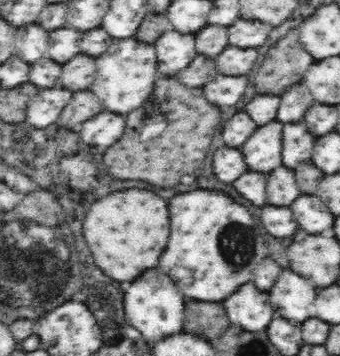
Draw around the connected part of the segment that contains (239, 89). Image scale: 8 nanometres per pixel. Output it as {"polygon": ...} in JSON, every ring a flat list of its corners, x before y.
{"polygon":[[217,76,203,86,203,92,209,102,215,106,235,106,245,94,247,78,245,76]]}

